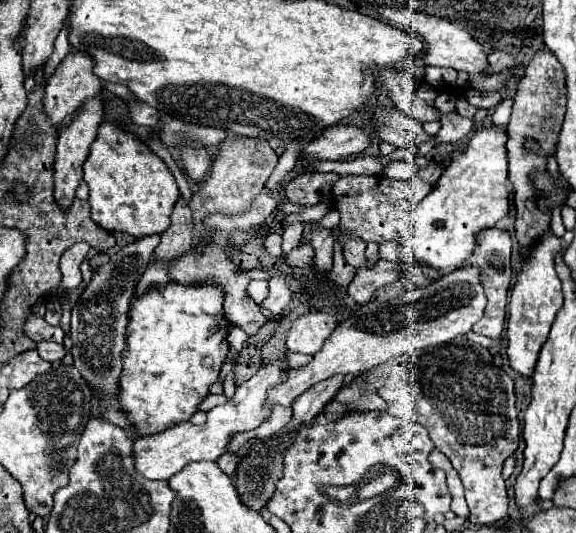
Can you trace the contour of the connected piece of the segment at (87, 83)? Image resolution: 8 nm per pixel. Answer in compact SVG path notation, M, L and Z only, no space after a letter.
M71 49L71 53L63 59L63 63L57 67L55 75L45 83L45 93L43 93L43 113L49 117L53 127L61 127L63 119L71 113L77 111L87 99L93 99L101 93L101 81L93 73L91 59L87 53L77 53Z

